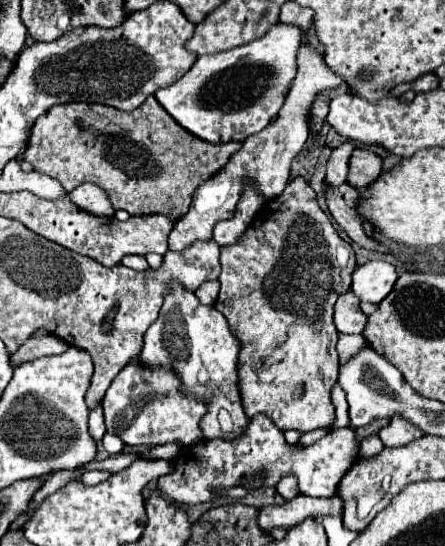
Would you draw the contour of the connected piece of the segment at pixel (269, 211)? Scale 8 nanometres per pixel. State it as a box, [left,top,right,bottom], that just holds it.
[214,177,356,433]

